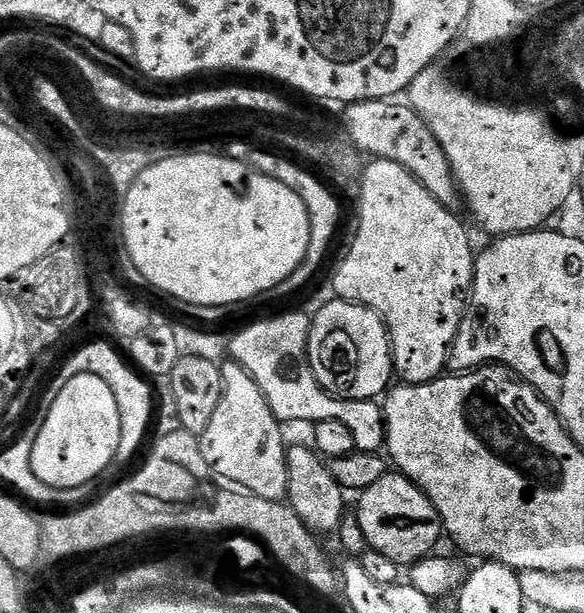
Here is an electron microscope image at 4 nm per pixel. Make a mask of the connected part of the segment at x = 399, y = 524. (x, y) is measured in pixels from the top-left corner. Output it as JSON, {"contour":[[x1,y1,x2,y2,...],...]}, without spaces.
{"contour":[[389,472,382,480,378,480,378,484,363,491,359,498,358,517,362,524,362,532,366,532,366,540,371,549,382,552,382,556,390,556,390,560,394,560,401,568,411,568,414,563,429,557,435,551,432,549,439,544,440,538,442,539,440,514,434,508,432,501,409,478,405,478,399,472]]}

